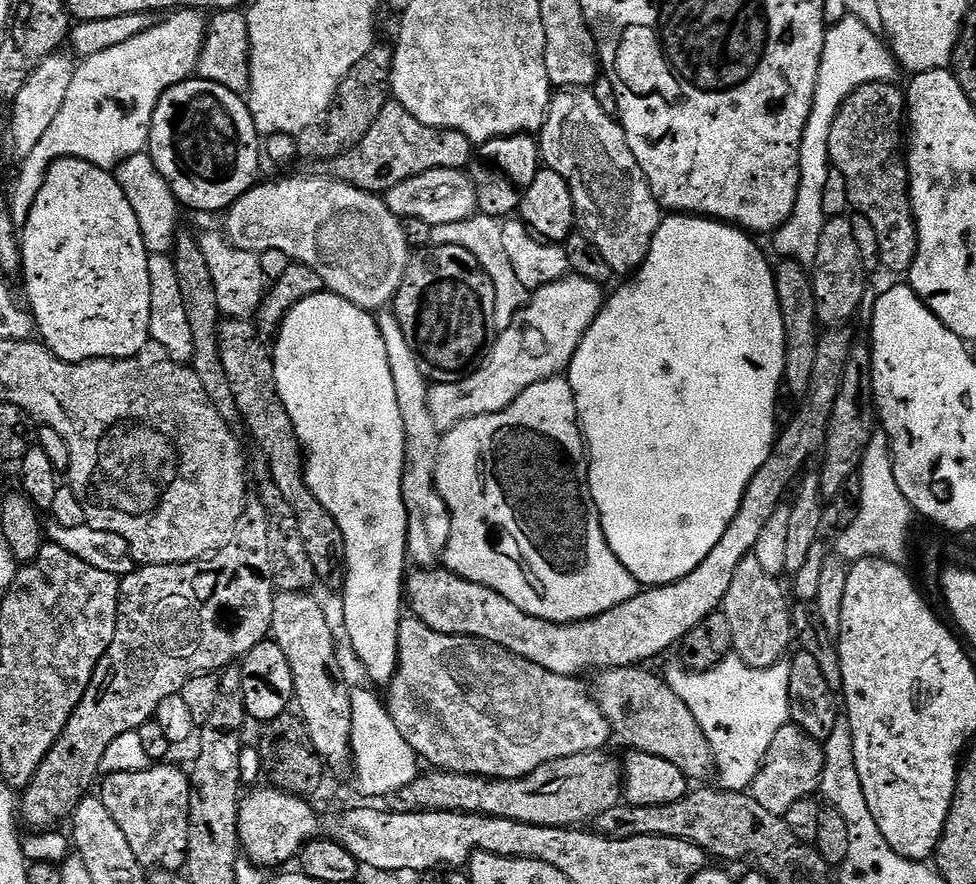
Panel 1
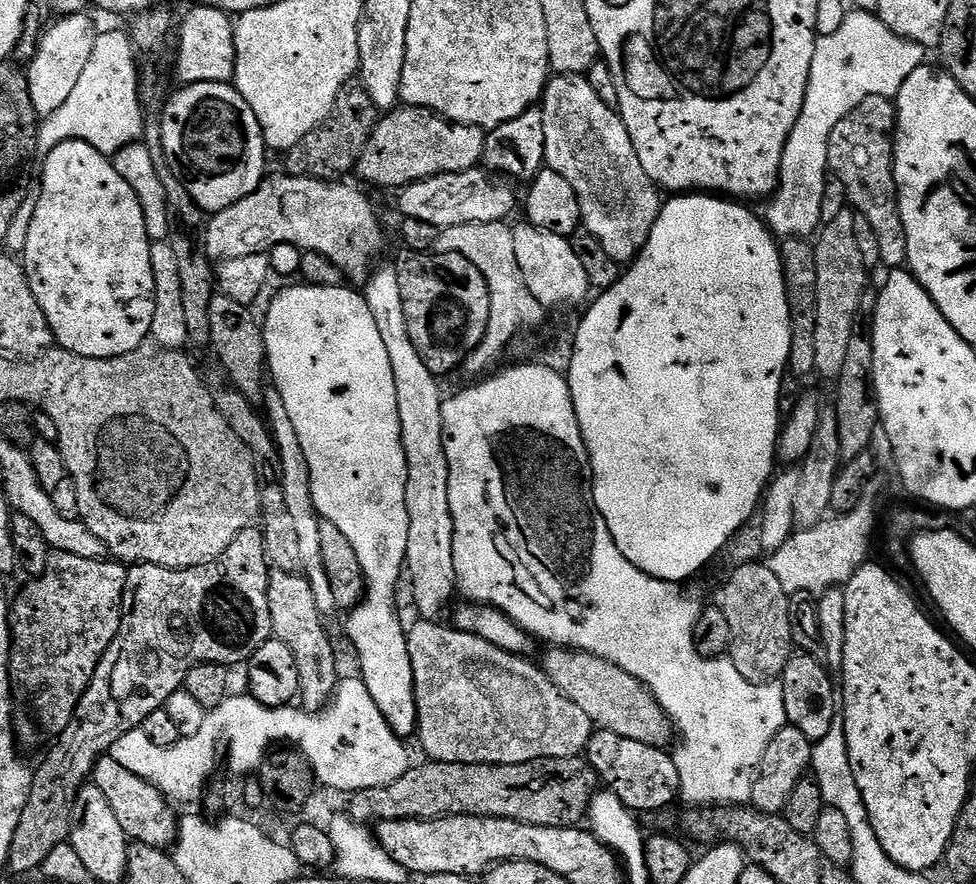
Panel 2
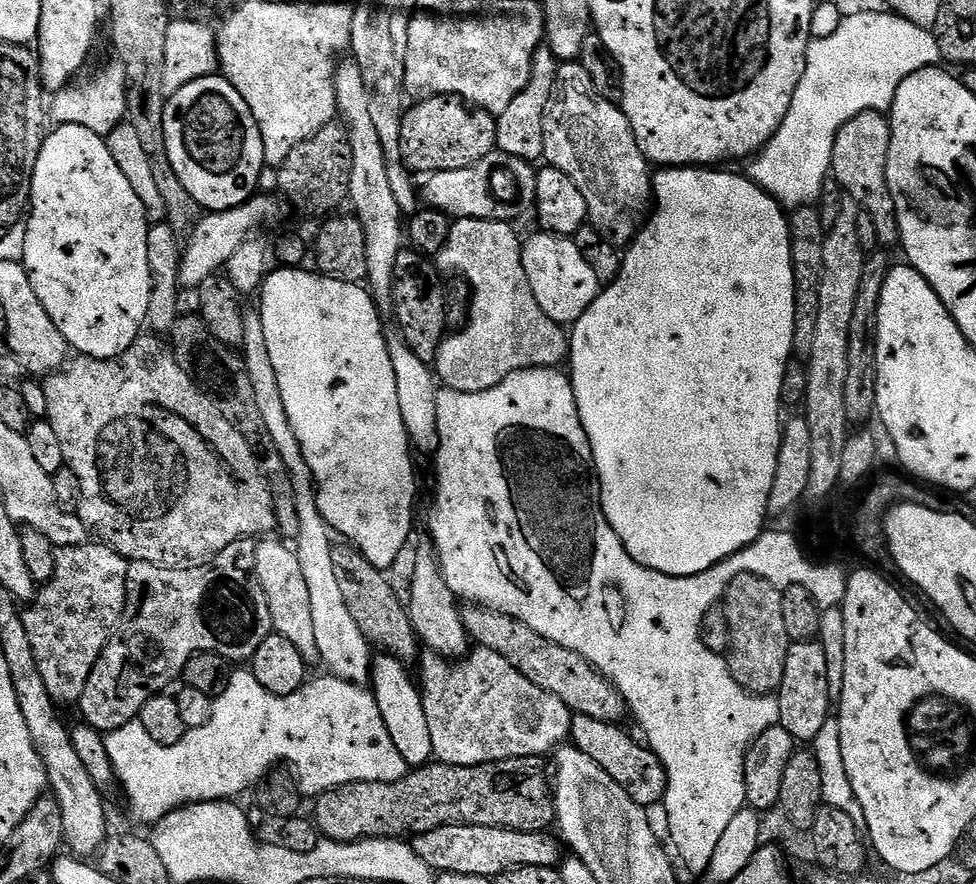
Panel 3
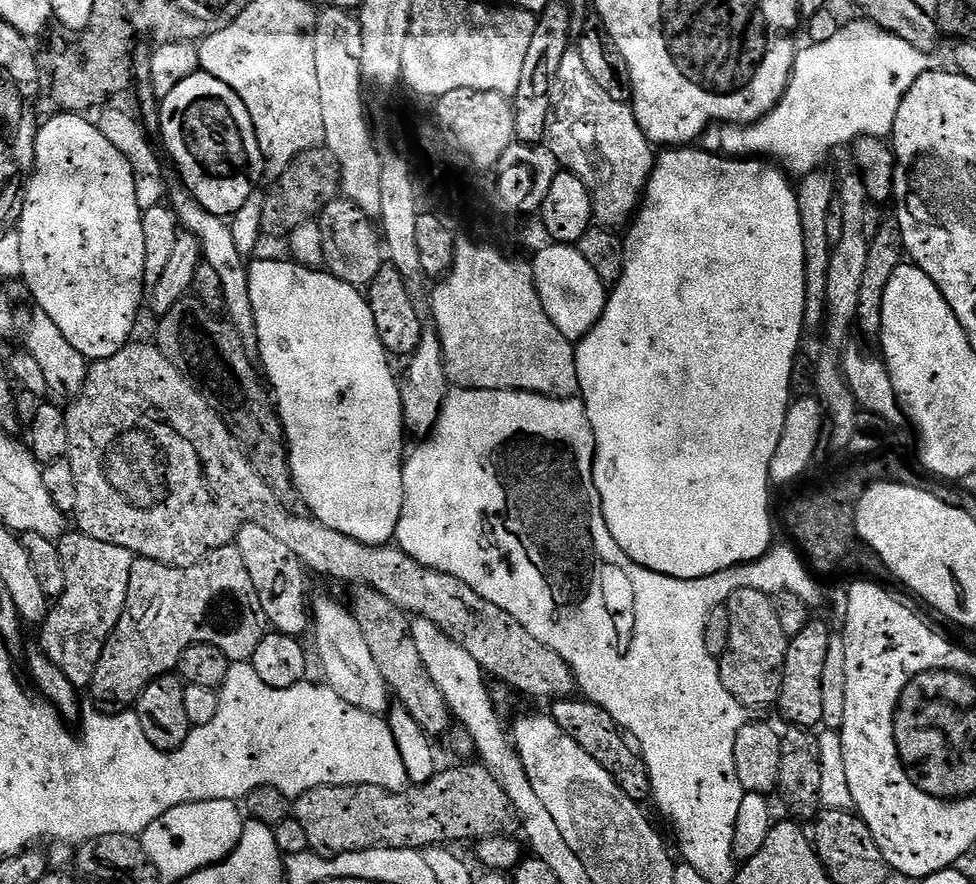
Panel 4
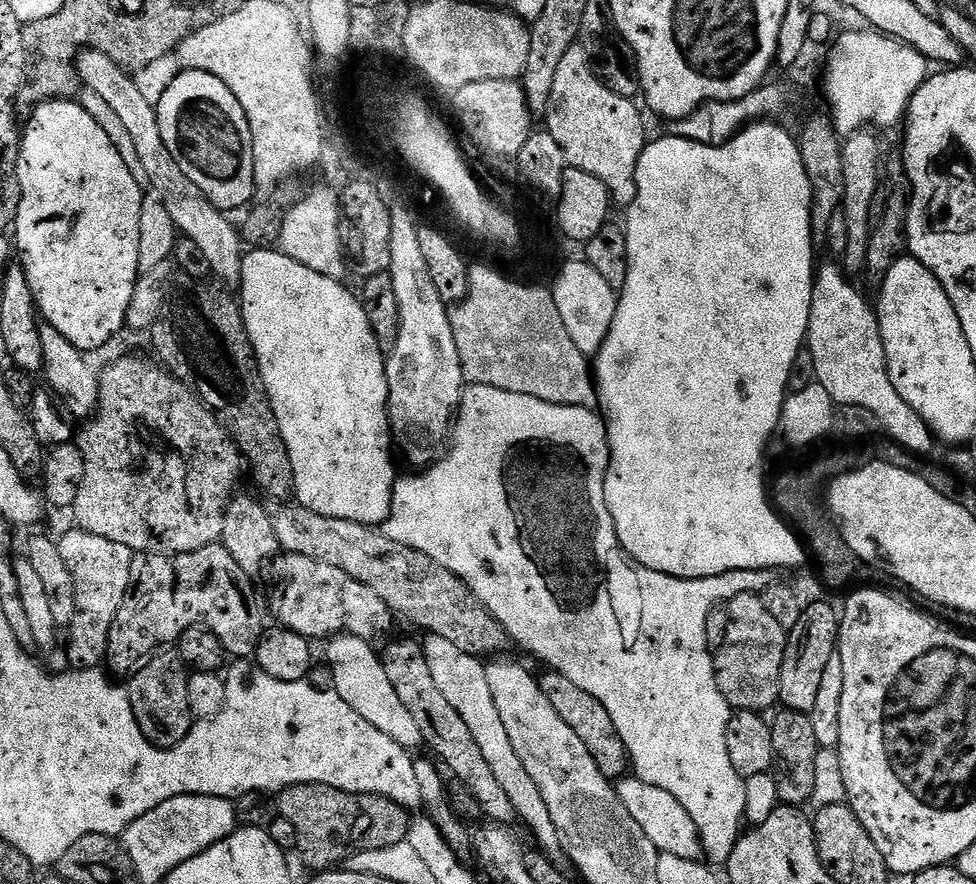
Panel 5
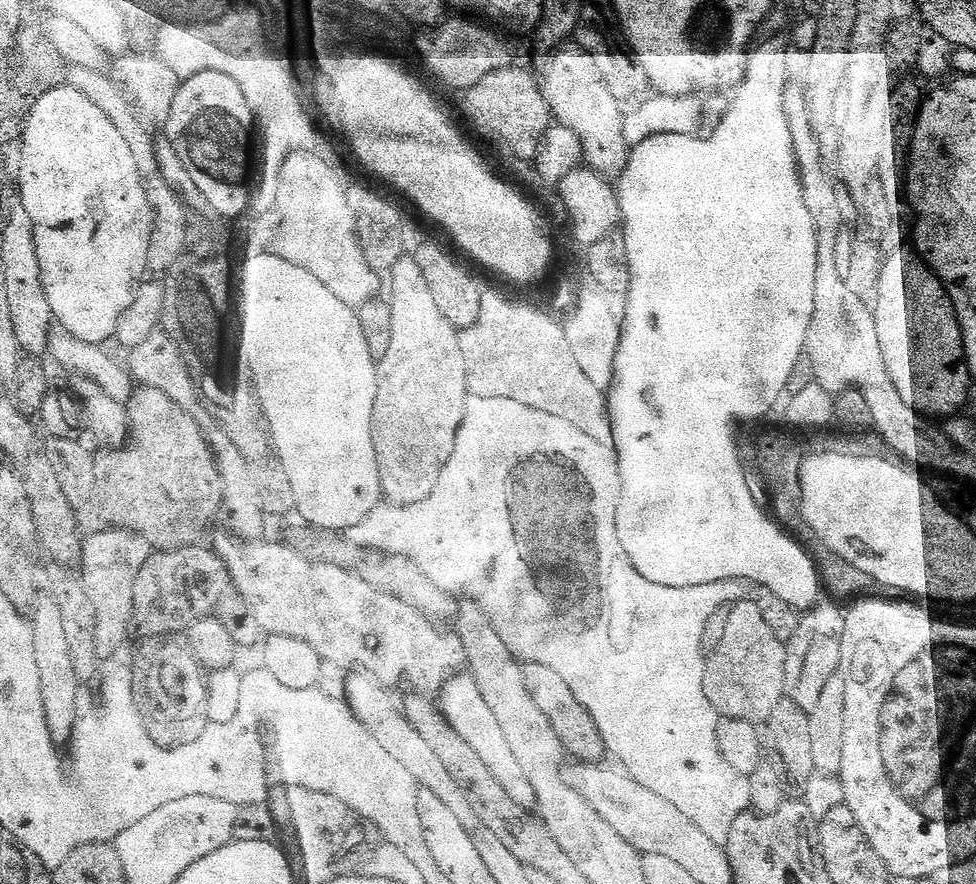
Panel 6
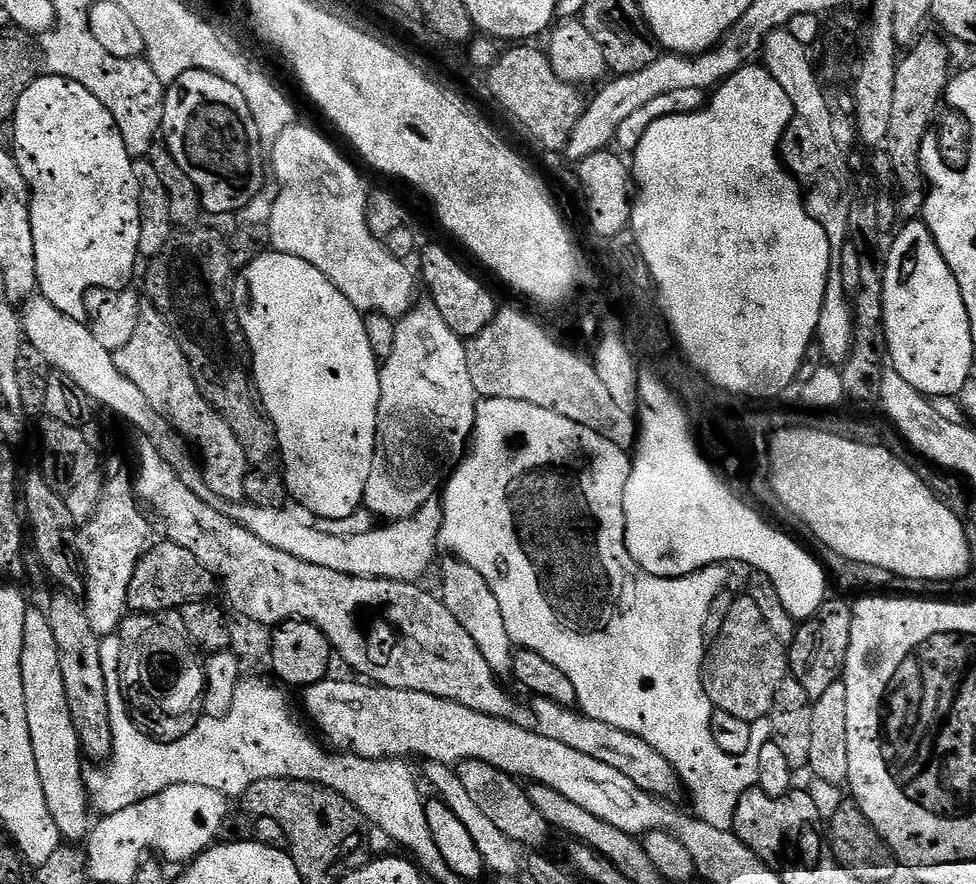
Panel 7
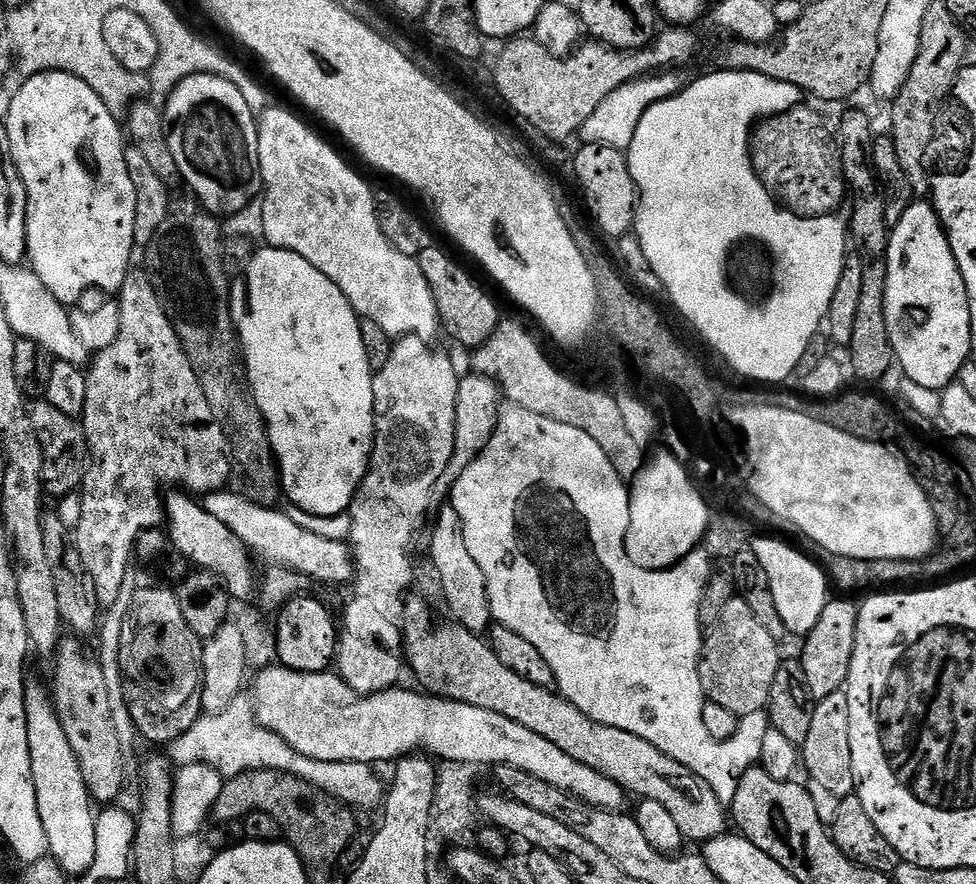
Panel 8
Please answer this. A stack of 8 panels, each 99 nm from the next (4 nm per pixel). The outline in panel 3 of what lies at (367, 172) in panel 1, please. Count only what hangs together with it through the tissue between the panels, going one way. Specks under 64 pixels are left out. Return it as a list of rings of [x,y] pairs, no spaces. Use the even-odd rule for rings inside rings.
[[[429,96],[407,109],[401,122],[401,150],[404,164],[413,174],[431,174],[446,170],[466,170],[466,166],[474,166],[482,162],[496,147],[496,116],[490,112],[473,110],[459,98],[451,96]]]

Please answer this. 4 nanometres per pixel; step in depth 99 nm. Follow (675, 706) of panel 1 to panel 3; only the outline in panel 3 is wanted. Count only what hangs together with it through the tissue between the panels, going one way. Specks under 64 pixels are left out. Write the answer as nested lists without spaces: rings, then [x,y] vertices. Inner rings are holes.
[[[465,607],[462,619],[464,629],[468,631],[469,641],[473,645],[494,650],[494,654],[502,654],[502,658],[506,658],[506,662],[510,662],[514,670],[526,674],[526,678],[542,686],[546,694],[562,698],[562,702],[566,702],[568,709],[575,715],[598,718],[608,724],[623,721],[623,716],[626,716],[623,698],[594,665],[582,658],[582,654],[574,654],[574,650],[566,650],[566,646],[558,646],[542,638],[538,630],[530,630],[530,626],[526,626],[521,620],[515,620],[513,616],[489,608]]]

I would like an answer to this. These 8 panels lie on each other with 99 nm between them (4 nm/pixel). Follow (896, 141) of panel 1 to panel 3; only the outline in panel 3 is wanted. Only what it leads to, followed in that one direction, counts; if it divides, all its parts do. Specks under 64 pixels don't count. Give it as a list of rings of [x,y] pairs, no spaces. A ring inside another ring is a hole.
[[[863,112],[850,118],[850,122],[846,122],[842,130],[838,130],[832,151],[831,175],[848,191],[845,192],[847,199],[856,203],[861,212],[870,214],[879,243],[884,246],[896,246],[900,243],[894,194],[890,194],[890,186],[886,180],[886,158],[890,154],[891,129],[889,117],[885,113]]]

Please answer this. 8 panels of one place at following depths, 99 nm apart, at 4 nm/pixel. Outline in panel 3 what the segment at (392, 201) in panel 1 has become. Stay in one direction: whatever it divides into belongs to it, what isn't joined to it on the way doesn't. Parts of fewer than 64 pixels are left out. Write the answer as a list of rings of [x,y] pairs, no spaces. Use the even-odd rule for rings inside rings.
[[[499,150],[491,152],[482,162],[474,166],[466,166],[466,170],[446,170],[434,172],[422,184],[422,200],[427,207],[444,213],[449,218],[478,218],[479,220],[506,220],[516,222],[519,216],[524,216],[536,207],[536,173],[537,169],[529,161],[514,158]]]

